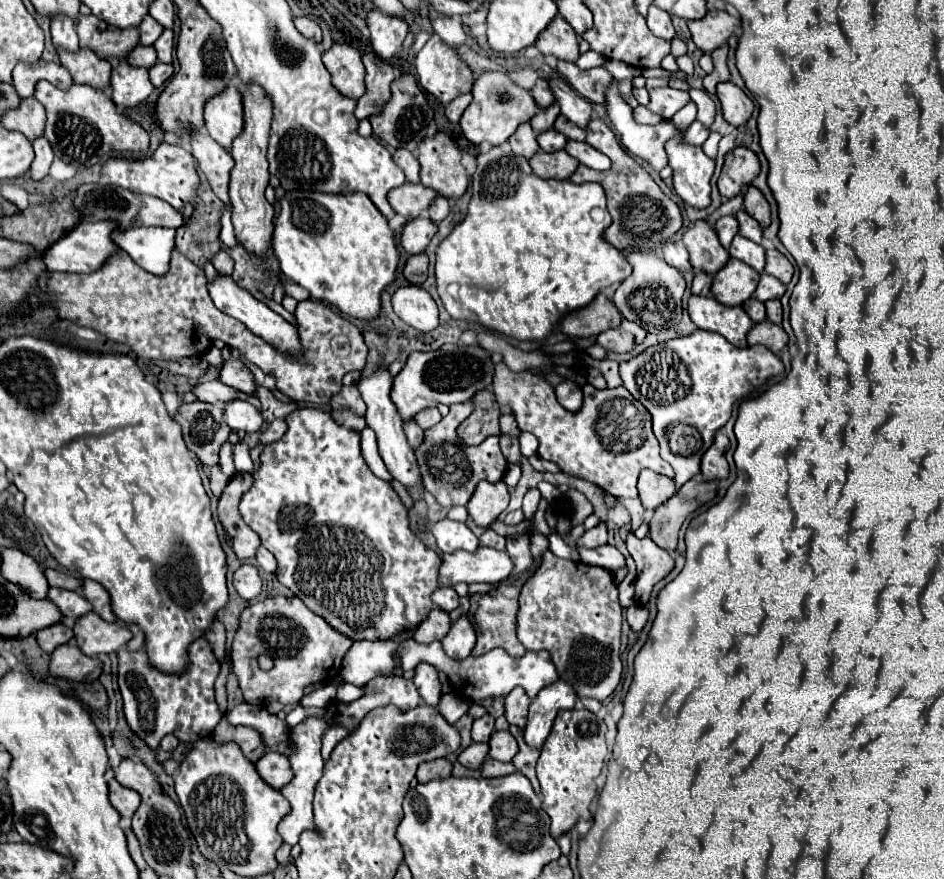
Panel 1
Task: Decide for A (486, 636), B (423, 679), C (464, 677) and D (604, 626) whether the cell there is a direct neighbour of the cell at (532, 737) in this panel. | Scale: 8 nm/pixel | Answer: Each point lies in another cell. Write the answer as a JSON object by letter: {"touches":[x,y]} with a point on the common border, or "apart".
{"A":"apart","B":"apart","C":{"touches":[543,688]},"D":{"touches":[570,686]}}

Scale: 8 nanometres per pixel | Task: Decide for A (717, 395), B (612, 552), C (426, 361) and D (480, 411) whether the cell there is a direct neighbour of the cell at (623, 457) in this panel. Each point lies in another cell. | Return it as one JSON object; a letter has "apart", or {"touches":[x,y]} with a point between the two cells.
{"A":{"touches":[652,428]},"B":"apart","C":{"touches":[492,376]},"D":{"touches":[494,396]}}

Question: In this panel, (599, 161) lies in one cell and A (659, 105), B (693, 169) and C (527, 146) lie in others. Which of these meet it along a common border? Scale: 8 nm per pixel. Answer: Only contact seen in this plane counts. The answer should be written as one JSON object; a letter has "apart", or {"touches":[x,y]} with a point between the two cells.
{"A":"apart","B":"apart","C":"apart"}

